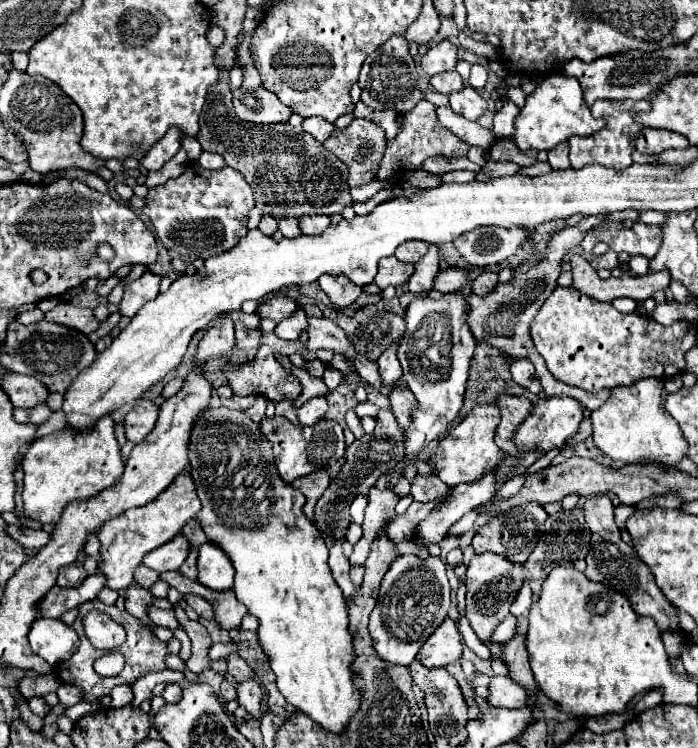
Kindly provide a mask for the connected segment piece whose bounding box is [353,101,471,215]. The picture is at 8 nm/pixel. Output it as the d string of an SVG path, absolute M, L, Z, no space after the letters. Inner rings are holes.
M419 101L411 111L407 111L403 115L403 125L401 125L401 131L397 133L395 139L387 139L385 143L385 155L383 155L383 161L381 161L381 169L377 173L377 181L387 181L387 189L381 189L377 195L373 195L371 199L367 199L365 203L355 203L353 205L353 211L357 215L367 215L371 213L371 209L375 209L375 205L387 201L387 199L393 199L393 191L397 187L395 179L399 181L407 171L413 171L413 169L421 169L423 163L429 159L429 157L437 157L437 155L443 155L443 157L467 157L467 151L469 151L469 143L465 143L463 139L459 139L455 133L451 133L447 127L443 127L435 115L435 105L429 103L429 101Z

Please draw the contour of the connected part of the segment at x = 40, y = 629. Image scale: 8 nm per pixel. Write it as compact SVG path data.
M35 619L29 631L29 643L33 653L43 657L49 665L67 661L79 647L79 639L73 627L61 619Z

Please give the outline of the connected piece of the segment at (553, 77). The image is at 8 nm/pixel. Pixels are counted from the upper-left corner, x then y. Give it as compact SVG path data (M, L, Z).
M549 73L539 83L537 89L527 97L525 107L515 119L515 145L525 149L553 149L555 145L567 141L571 135L591 135L605 127L603 119L595 119L583 101L581 85L575 77L567 77L565 73Z

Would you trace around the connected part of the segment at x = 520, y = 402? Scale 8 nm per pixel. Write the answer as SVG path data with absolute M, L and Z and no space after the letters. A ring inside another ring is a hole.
M501 395L497 399L497 405L501 409L501 423L497 427L495 443L505 453L515 453L515 443L511 443L511 437L515 435L515 429L519 423L523 423L523 417L531 413L533 403L527 397L513 397L513 395Z

